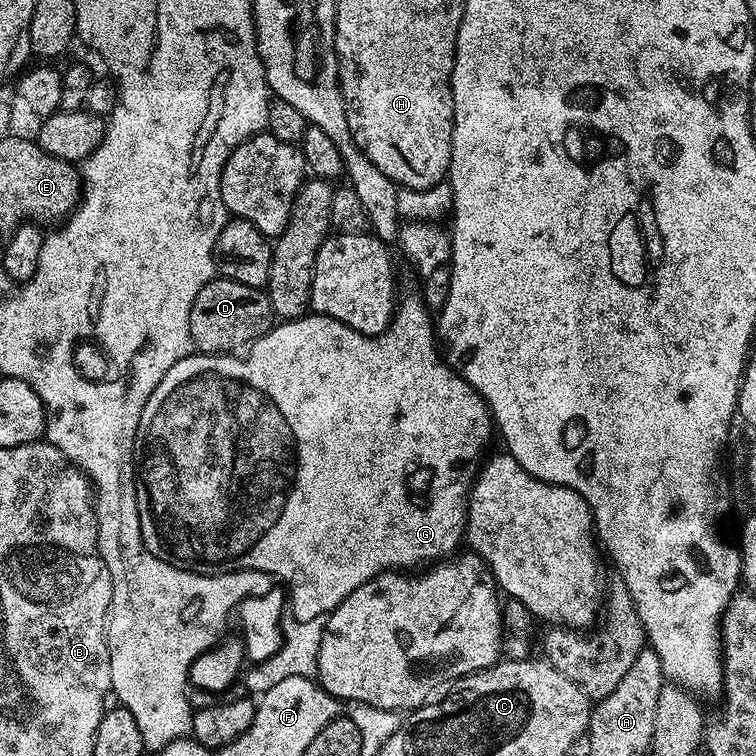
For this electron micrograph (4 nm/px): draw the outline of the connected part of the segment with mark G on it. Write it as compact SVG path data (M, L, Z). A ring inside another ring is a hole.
M414 294L397 303L390 326L377 336L350 330L350 326L329 316L305 314L298 320L277 323L271 332L254 341L243 354L189 354L174 362L174 366L166 370L162 382L154 386L146 410L142 410L146 436L148 432L148 457L144 464L142 460L142 480L148 483L152 512L168 543L167 559L203 576L246 570L266 572L288 585L291 603L298 609L301 621L319 621L333 612L351 592L358 590L358 586L370 582L370 578L380 572L412 570L451 557L461 547L460 540L462 544L466 532L468 494L482 457L489 451L487 448L492 436L494 440L494 425L487 402L442 359L438 332L433 317L431 320L428 316L432 317L429 309L421 297ZM164 448L176 475L172 512L164 512Z

